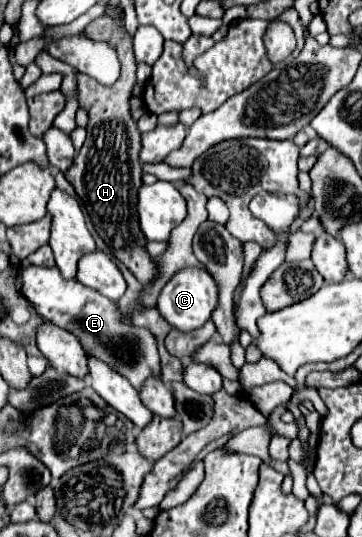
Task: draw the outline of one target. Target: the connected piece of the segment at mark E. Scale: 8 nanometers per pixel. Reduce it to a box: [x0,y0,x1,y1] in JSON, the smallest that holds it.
[18,264,160,390]

